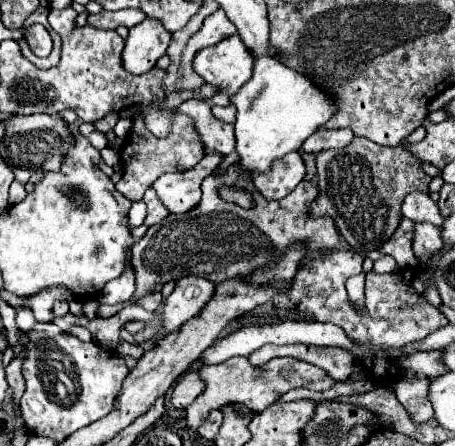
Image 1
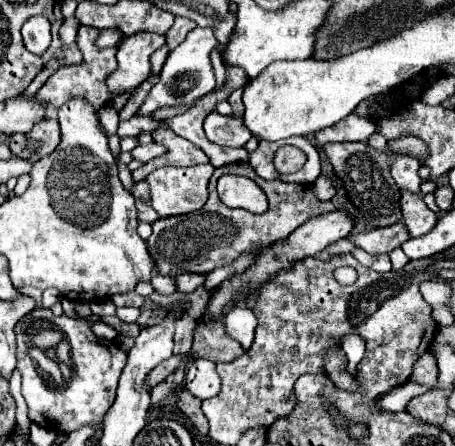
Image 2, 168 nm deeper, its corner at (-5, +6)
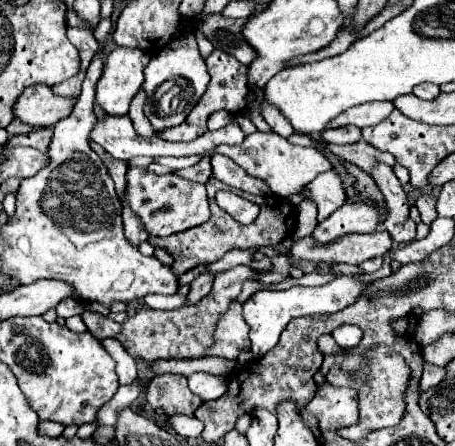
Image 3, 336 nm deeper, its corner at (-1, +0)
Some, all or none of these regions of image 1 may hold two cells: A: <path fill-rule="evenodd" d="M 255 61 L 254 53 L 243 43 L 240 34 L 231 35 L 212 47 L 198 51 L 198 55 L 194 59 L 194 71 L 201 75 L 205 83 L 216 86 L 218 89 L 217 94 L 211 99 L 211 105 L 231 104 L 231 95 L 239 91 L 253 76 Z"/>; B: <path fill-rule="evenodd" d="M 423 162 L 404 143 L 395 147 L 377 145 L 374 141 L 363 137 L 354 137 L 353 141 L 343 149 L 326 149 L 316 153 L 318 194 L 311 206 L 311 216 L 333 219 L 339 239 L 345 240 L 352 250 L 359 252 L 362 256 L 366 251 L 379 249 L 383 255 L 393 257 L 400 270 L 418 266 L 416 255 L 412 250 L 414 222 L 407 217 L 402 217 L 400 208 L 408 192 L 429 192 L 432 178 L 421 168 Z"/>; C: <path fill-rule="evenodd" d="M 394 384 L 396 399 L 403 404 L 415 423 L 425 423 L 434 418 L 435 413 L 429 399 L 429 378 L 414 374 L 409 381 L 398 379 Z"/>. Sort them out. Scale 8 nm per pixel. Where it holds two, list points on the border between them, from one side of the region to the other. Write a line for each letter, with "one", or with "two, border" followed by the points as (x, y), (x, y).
A: one
B: two, border (402, 217), (394, 231), (378, 248)
C: one

